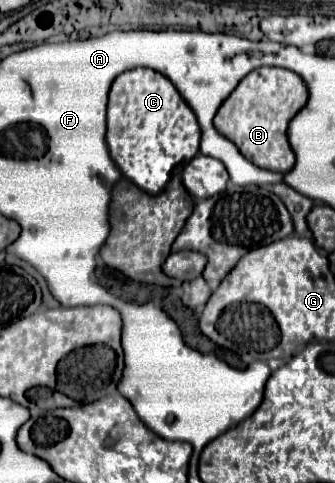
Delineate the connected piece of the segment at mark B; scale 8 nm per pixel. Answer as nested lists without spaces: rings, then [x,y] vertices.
[[[257,68],[249,72],[215,116],[215,128],[233,140],[239,152],[253,164],[287,174],[295,164],[295,154],[287,140],[289,122],[307,104],[309,90],[303,78],[285,68]]]

